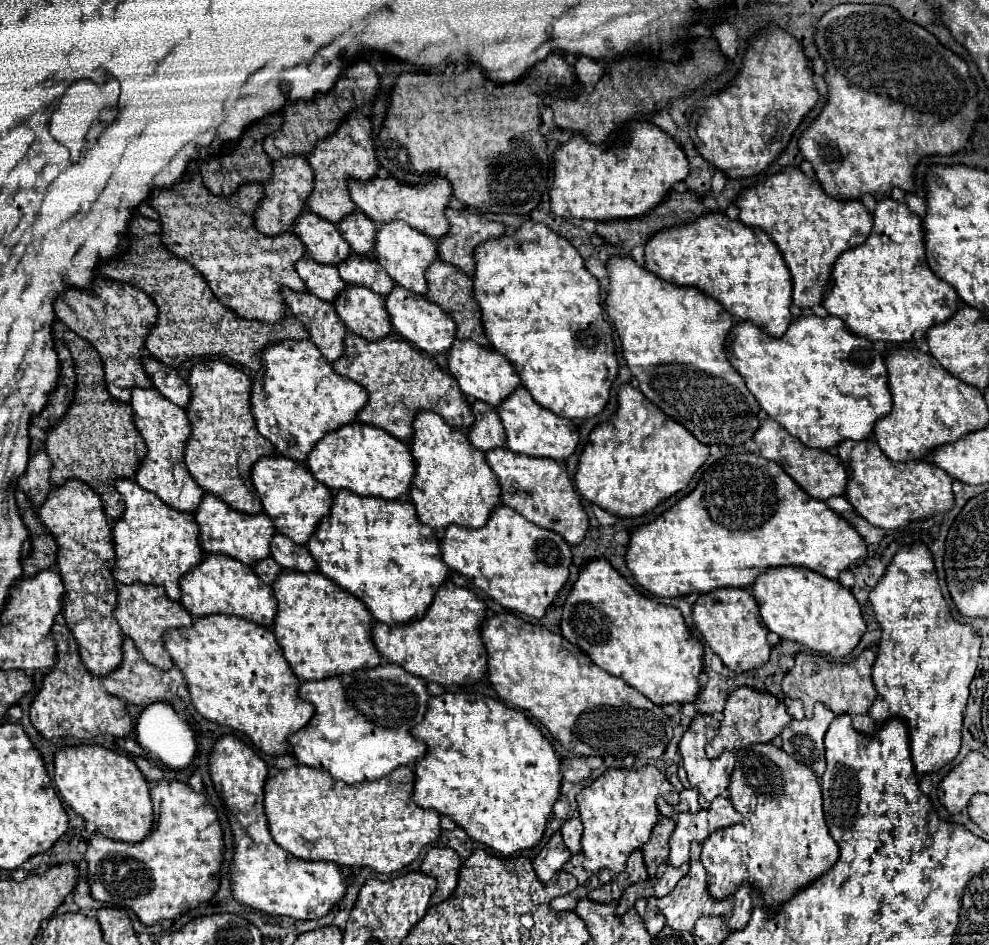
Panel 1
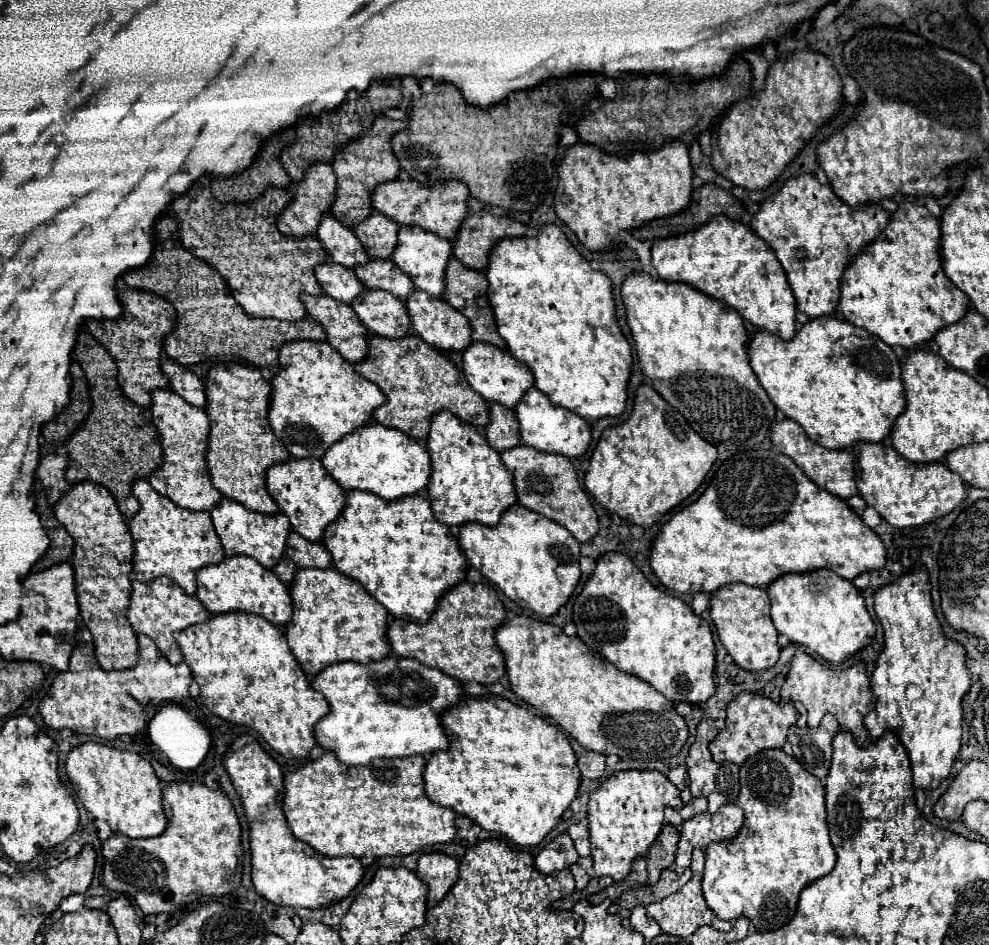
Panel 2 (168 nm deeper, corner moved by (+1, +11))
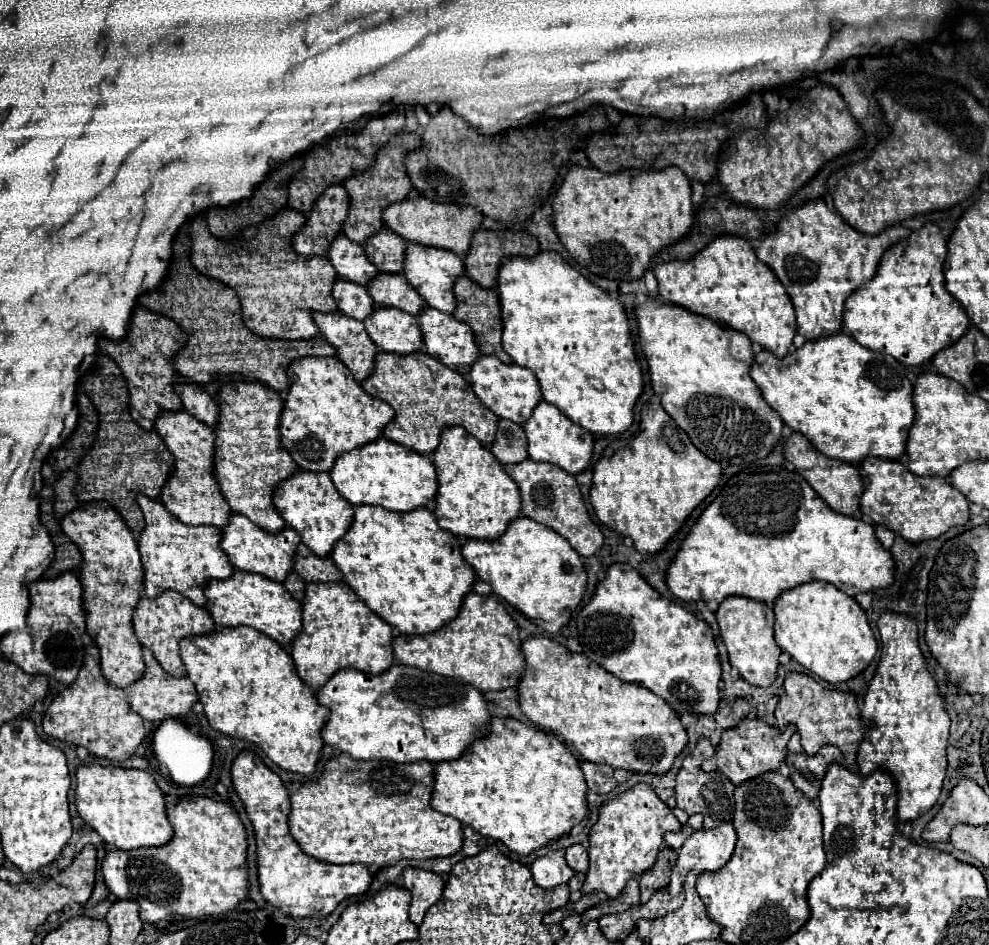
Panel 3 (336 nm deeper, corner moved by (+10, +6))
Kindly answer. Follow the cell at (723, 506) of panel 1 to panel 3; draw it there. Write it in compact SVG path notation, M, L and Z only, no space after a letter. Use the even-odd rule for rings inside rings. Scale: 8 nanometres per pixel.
M789 469L733 475L693 523L665 571L669 591L681 601L723 601L731 595L743 595L773 605L785 589L815 579L833 583L849 597L855 597L863 591L889 587L893 581L893 559L869 523L837 515L799 473Z

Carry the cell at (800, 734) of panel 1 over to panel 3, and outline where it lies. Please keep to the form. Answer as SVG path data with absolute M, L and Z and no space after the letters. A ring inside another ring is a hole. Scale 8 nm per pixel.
M823 745L819 753L787 753L785 759L789 767L789 777L797 789L801 789L809 799L815 799L819 793L819 785L825 777L825 769L829 763L843 763L841 751L835 745Z

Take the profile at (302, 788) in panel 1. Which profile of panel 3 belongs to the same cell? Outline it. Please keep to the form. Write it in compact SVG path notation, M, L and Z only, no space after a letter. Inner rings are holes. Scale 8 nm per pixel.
M335 755L327 761L321 779L307 781L291 795L289 831L303 853L325 863L377 863L395 865L399 859L429 859L457 853L463 843L461 823L449 815L437 813L429 805L433 791L433 763L391 763L391 761L355 761L349 755Z

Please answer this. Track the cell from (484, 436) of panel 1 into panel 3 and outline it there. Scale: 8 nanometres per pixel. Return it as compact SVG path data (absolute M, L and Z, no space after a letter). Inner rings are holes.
M499 419L491 453L503 465L519 463L527 459L527 439L521 425L509 419Z

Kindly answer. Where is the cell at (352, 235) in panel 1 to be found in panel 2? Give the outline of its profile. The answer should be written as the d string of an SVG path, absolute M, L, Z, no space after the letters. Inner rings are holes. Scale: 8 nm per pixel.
M372 212L360 226L354 226L354 234L366 248L370 258L390 258L398 244L398 224L380 212Z

